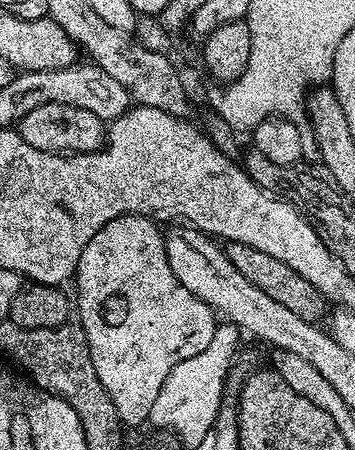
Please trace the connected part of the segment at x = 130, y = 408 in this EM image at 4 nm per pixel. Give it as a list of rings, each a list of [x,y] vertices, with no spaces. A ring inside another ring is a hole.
[[[142,214],[119,216],[103,224],[103,228],[87,240],[87,248],[83,248],[83,256],[79,256],[76,282],[75,310],[81,313],[79,325],[85,330],[95,373],[107,396],[111,396],[111,404],[115,404],[121,423],[129,428],[144,426],[159,396],[159,388],[163,380],[167,380],[167,372],[171,372],[179,360],[199,356],[199,352],[211,344],[211,336],[219,325],[215,312],[203,304],[199,296],[187,292],[187,288],[179,284],[175,272],[171,272],[158,223]]]

